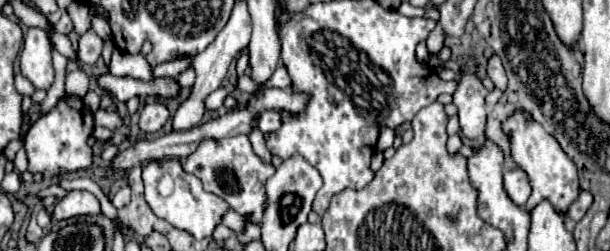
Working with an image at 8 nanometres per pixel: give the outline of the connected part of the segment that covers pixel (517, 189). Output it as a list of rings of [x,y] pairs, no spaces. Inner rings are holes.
[[[522,168],[506,170],[504,172],[504,190],[512,198],[512,202],[516,202],[518,206],[524,206],[526,200],[530,198],[530,192],[532,192],[528,174]]]

